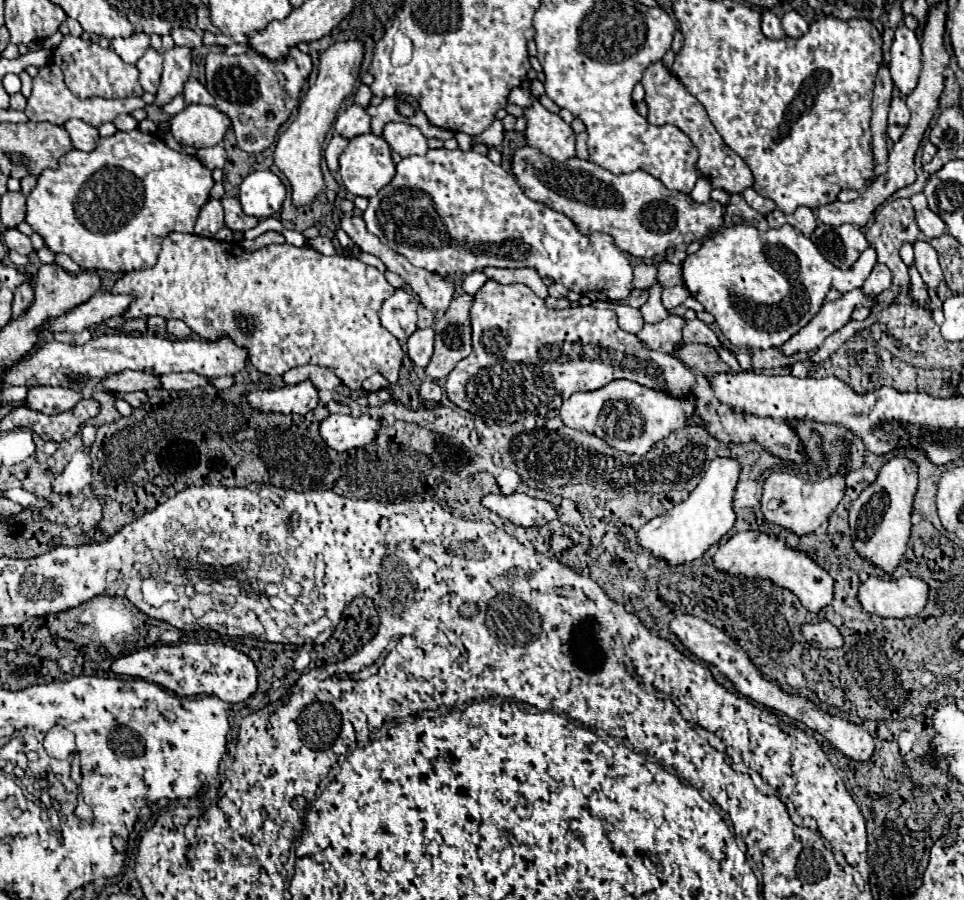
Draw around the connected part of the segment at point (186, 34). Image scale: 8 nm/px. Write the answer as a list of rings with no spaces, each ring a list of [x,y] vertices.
[[[174,29],[172,31],[172,39],[176,45],[184,45],[190,49],[196,49],[202,45],[202,37],[190,29]]]

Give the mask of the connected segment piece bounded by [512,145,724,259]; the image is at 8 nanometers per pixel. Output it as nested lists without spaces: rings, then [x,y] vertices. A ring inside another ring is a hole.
[[[528,145],[514,153],[512,171],[526,197],[564,213],[582,235],[610,235],[620,251],[642,259],[666,255],[678,245],[702,241],[710,233],[716,233],[724,223],[724,207],[720,203],[712,199],[708,203],[696,203],[686,193],[666,189],[662,181],[646,171],[614,175],[600,165],[578,157],[556,163]]]

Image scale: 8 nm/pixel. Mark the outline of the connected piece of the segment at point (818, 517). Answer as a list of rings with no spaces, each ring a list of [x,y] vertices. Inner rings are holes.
[[[776,471],[772,473],[766,483],[764,483],[764,491],[762,491],[762,515],[766,517],[766,521],[780,525],[786,531],[796,533],[798,537],[816,531],[824,521],[828,521],[828,517],[832,515],[832,511],[836,509],[836,505],[840,503],[840,499],[844,497],[844,471],[840,471],[836,477],[830,477],[826,481],[804,481],[794,473],[782,473]]]

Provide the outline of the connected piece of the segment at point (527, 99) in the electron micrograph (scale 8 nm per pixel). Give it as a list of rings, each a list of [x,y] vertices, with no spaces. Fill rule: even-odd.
[[[516,87],[508,93],[507,97],[508,104],[515,104],[522,108],[530,107],[532,105],[531,88],[523,89]]]

